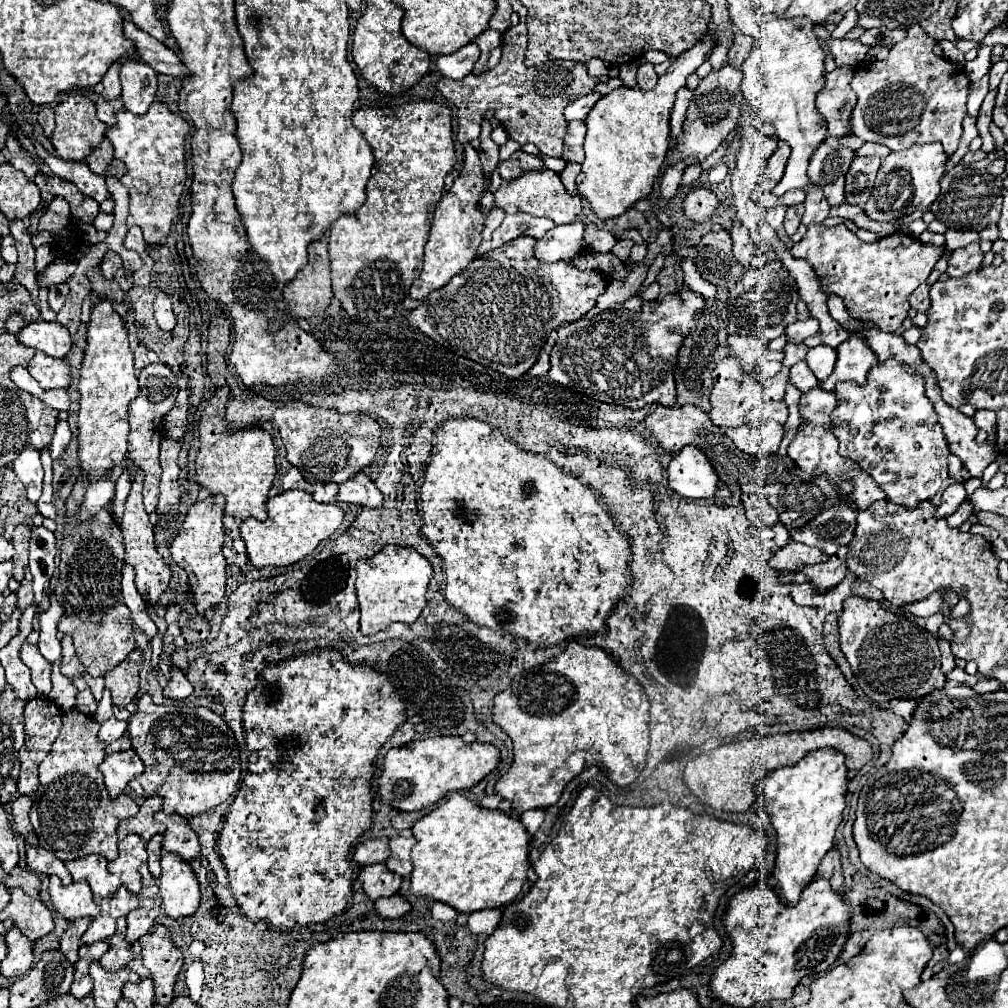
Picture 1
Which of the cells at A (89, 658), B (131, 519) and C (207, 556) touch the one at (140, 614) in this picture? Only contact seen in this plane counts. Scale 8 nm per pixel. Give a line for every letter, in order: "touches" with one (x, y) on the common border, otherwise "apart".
A: touches (129, 611)
B: touches (134, 581)
C: apart

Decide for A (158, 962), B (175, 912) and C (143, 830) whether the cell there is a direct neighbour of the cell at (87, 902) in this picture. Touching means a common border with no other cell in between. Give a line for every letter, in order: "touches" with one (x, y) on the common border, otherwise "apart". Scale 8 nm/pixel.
A: apart
B: apart
C: apart

